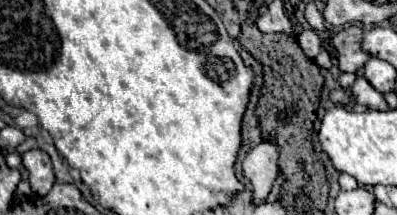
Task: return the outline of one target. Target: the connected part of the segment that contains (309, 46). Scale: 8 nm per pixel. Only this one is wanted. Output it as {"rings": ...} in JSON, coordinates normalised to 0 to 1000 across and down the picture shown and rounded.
{"rings":[[[781,130],[766,140],[751,167],[748,191],[768,256],[781,274],[793,260],[793,228],[809,223],[814,195],[806,167]]]}

